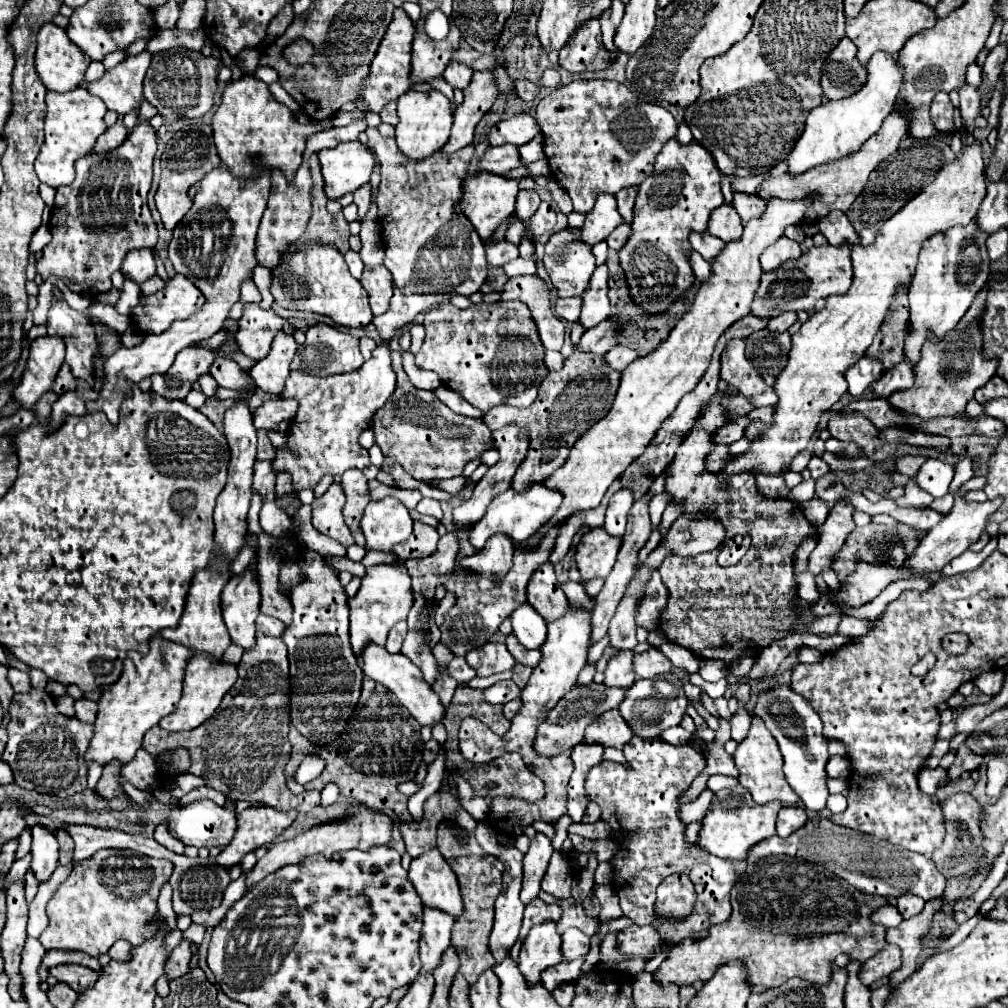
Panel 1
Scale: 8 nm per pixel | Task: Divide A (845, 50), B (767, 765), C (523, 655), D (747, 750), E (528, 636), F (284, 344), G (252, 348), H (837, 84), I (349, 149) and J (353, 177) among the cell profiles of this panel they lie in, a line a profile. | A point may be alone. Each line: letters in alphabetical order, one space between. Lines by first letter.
A H
B D
C
E
F
G
I J

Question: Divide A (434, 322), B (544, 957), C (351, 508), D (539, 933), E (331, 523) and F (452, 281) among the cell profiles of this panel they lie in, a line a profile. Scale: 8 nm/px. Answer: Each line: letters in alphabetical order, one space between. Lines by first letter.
A
B D
C
E
F

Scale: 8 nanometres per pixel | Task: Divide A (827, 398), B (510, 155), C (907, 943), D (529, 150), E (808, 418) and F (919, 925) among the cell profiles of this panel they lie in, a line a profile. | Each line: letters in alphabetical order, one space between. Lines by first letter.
A E
B
C F
D

